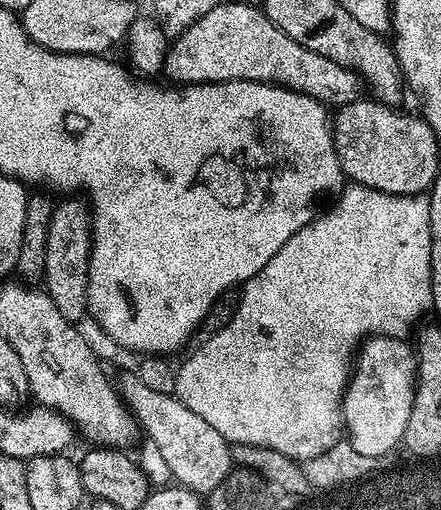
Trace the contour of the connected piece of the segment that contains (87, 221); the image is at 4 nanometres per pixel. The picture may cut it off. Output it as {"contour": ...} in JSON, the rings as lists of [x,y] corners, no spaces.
{"contour":[[[65,197],[62,203],[58,202],[53,208],[51,229],[47,229],[47,261],[43,276],[43,289],[55,301],[55,309],[67,317],[71,324],[80,324],[81,318],[86,318],[89,310],[89,298],[87,297],[87,285],[89,284],[89,254],[93,248],[93,216],[88,202],[81,197]]]}

